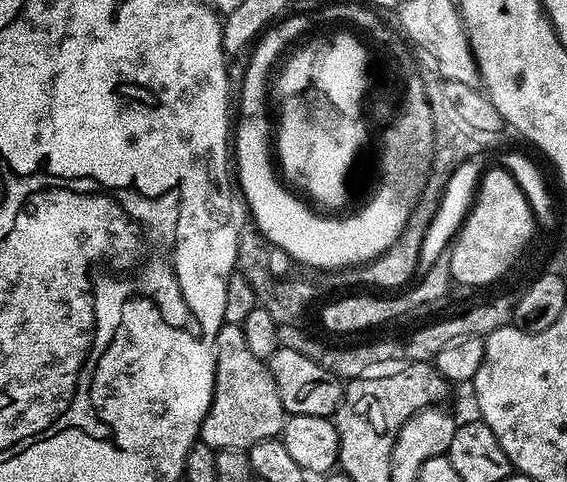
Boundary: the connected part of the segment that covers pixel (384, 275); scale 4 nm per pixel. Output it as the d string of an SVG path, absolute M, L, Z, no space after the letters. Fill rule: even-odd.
M436 108L433 113L435 127L435 154L431 157L431 170L423 189L415 198L415 206L407 217L401 235L380 257L366 262L358 267L344 267L338 271L317 269L313 265L304 265L296 257L291 257L277 243L273 243L258 228L247 227L239 235L237 271L249 279L249 287L253 287L258 308L269 311L279 325L289 325L300 320L299 316L314 303L318 297L326 298L330 289L339 289L342 285L359 285L364 281L367 285L379 291L399 291L408 284L407 280L414 278L418 271L418 261L421 259L422 244L425 241L429 225L442 203L443 193L446 191L450 177L459 164L471 158L478 158L484 152L484 145L471 136L468 129L451 121L445 110ZM391 289L391 290L383 290Z

